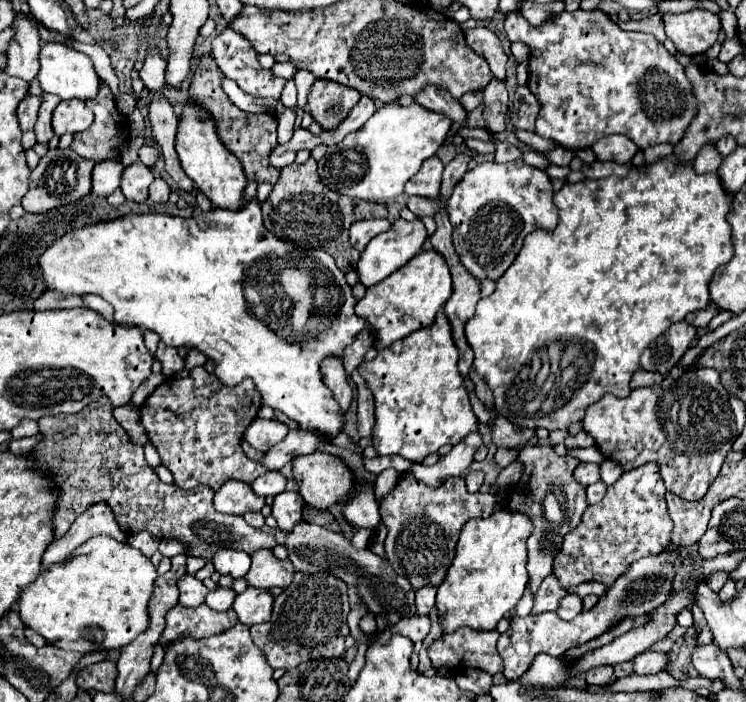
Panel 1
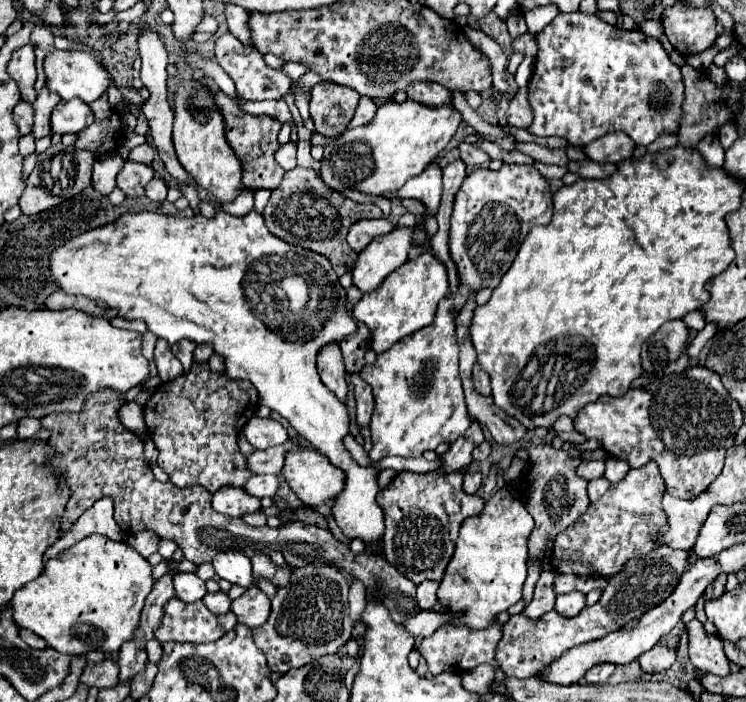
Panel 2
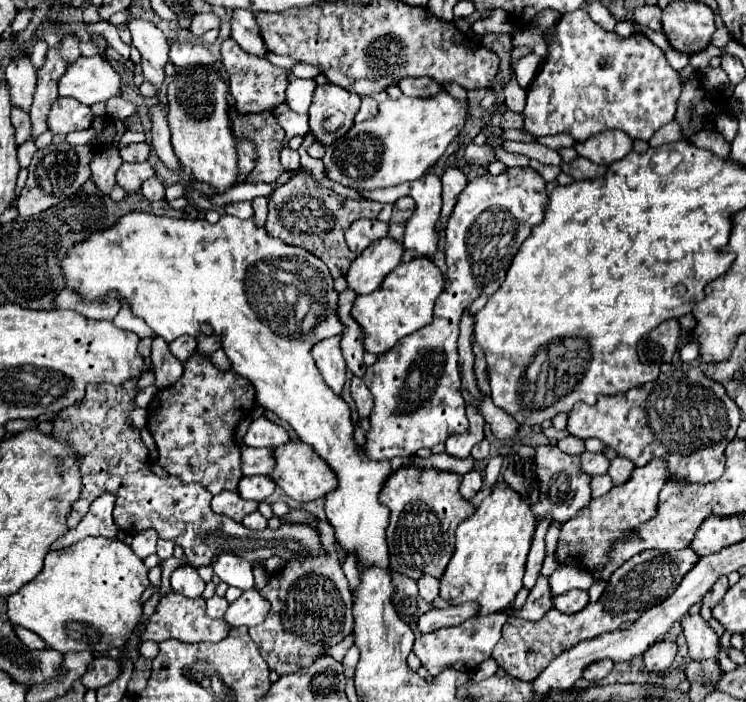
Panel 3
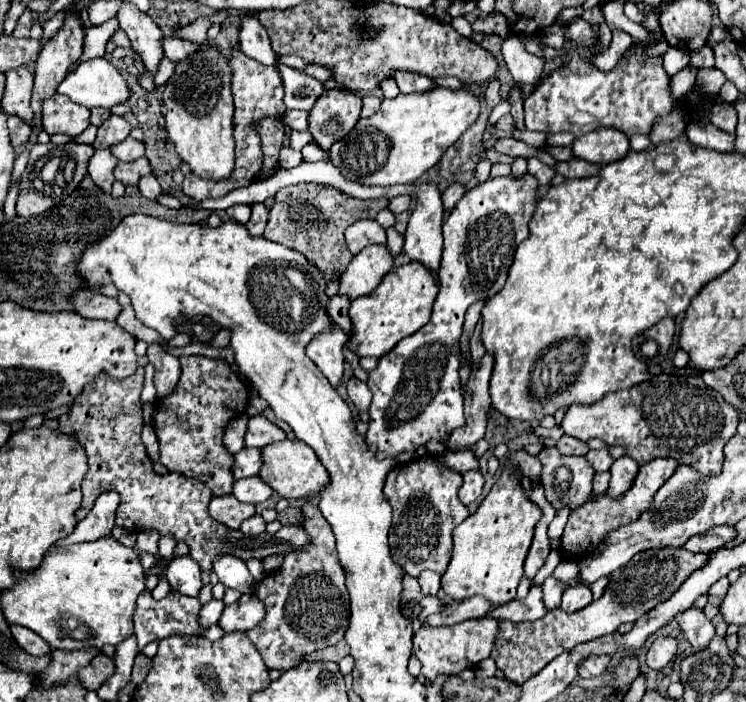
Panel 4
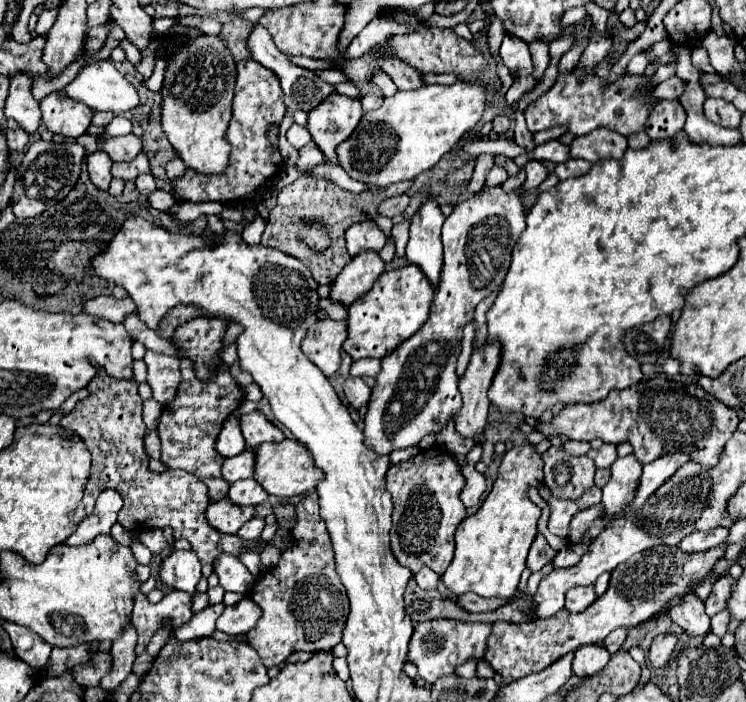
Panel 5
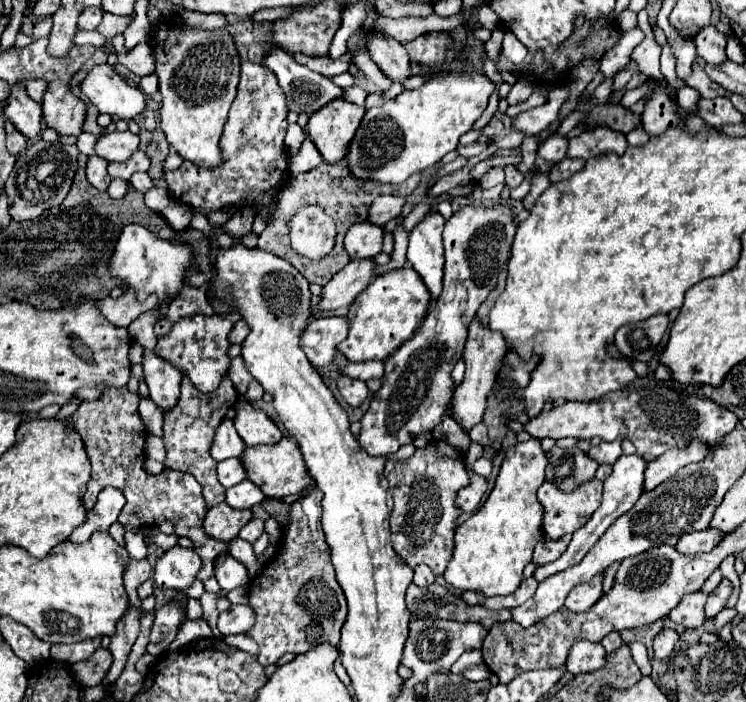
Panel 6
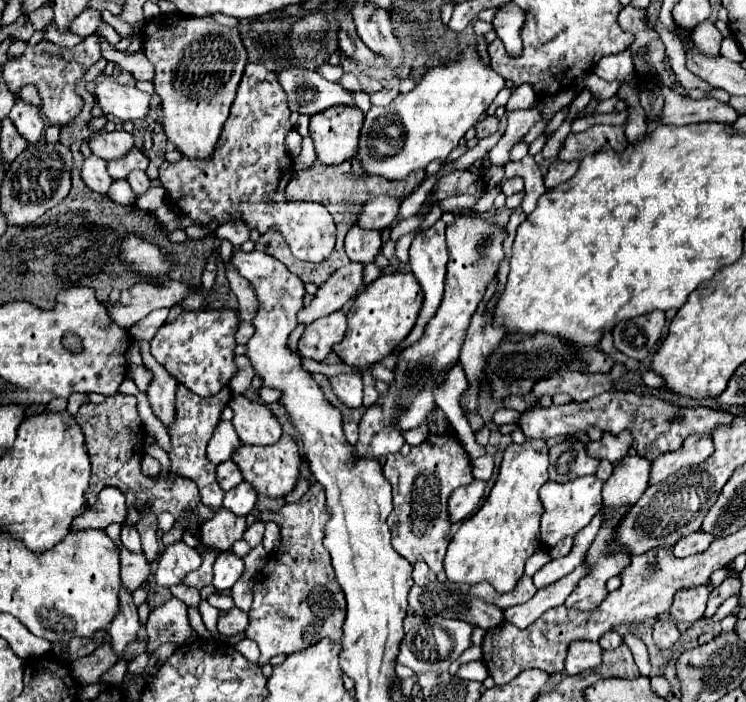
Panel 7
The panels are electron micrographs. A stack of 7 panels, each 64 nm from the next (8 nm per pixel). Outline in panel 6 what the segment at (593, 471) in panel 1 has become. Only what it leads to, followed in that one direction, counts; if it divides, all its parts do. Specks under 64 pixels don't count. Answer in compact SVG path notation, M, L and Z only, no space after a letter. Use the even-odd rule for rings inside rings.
M622 438L614 440L614 442L602 442L600 446L592 446L588 450L588 456L592 460L596 460L598 464L614 464L622 456L620 442L622 442Z

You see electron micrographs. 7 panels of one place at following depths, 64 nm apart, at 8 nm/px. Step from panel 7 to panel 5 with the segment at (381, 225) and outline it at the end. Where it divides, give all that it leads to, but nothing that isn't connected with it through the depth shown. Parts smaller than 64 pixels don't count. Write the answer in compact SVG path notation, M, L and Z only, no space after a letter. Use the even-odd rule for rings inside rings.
M400 194L400 196L394 196L394 198L388 198L388 200L384 200L384 202L380 204L380 214L388 216L388 218L394 218L394 216L400 216L400 214L402 214L402 212L406 210L408 202L410 202L408 194Z

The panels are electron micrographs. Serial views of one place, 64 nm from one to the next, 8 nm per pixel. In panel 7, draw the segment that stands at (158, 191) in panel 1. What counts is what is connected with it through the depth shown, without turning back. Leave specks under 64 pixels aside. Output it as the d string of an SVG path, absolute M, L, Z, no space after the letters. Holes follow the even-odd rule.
M134 170L126 180L130 182L130 186L132 186L132 190L134 190L136 196L144 194L144 192L150 188L150 178L148 178L146 172L142 172L142 170Z

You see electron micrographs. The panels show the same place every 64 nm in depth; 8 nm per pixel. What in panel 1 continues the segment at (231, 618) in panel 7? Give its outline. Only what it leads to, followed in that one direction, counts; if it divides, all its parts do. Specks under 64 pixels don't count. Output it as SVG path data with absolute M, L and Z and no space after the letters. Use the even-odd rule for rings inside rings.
M248 586L242 594L236 596L232 608L236 610L242 624L254 626L268 622L272 614L272 604L274 604L274 596L268 590Z

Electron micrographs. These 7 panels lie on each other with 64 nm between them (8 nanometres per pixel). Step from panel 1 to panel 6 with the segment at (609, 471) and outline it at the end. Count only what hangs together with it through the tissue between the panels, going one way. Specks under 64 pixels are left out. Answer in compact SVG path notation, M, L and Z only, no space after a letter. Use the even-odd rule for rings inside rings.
M632 454L632 456L620 456L612 468L614 468L612 474L604 480L604 498L602 498L600 508L596 510L596 514L590 516L590 520L588 520L580 530L574 532L572 542L568 544L566 552L564 552L558 560L554 560L554 562L550 562L550 564L538 568L538 582L542 582L544 578L548 578L548 576L552 576L552 574L556 574L556 572L560 572L560 570L566 570L566 568L578 564L578 562L588 554L588 550L594 546L596 538L600 538L600 534L604 534L604 532L608 530L608 526L610 526L618 516L622 516L624 512L628 512L628 510L636 504L636 500L642 496L642 490L644 490L642 484L644 484L646 462L644 462L640 456L636 456L636 454Z

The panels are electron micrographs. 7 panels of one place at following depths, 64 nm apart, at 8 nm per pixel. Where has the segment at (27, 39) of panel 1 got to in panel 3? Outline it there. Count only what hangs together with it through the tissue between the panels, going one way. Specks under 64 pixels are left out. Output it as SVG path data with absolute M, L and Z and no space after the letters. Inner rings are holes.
M22 54L10 60L6 66L6 80L10 84L12 106L20 106L22 110L30 110L36 90L36 70L30 62L30 54Z

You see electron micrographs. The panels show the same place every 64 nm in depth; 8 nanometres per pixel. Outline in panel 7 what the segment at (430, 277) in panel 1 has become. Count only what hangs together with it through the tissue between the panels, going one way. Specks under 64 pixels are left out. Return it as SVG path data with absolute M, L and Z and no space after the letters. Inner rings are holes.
M410 272L382 274L354 298L348 310L346 336L334 346L334 352L350 366L370 366L384 360L414 328L422 304L424 292Z

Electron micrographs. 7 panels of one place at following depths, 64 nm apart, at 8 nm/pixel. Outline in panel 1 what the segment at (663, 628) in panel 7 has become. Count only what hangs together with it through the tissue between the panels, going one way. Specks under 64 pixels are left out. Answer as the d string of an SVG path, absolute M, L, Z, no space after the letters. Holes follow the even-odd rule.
M644 652L634 658L634 674L656 674L668 664L666 652Z

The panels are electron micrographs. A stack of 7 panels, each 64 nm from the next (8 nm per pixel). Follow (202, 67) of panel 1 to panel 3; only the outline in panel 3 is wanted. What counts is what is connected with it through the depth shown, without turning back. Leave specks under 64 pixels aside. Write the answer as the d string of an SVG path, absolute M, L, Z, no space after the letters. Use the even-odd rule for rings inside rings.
M230 106L228 114L232 120L234 140L250 140L256 150L256 166L246 176L246 182L276 182L284 172L282 164L278 162L278 154L284 144L284 130L278 120L270 112L238 114L234 106Z

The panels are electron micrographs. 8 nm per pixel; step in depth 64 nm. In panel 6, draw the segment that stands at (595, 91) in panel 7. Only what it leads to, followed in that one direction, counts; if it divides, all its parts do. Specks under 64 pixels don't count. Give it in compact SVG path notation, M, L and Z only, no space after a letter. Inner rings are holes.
M631 59L628 66L615 76L614 86L612 86L612 90L622 90L622 88L624 88L626 84L628 84L629 80L631 79L631 76L638 72L639 70L635 61Z

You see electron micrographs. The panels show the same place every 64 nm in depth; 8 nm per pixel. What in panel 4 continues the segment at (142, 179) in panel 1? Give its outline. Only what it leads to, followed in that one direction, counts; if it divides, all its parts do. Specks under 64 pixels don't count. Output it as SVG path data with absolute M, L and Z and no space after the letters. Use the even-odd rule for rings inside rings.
M138 158L136 162L120 162L114 170L116 180L120 180L124 186L136 186L142 176L150 176L152 168L146 158Z

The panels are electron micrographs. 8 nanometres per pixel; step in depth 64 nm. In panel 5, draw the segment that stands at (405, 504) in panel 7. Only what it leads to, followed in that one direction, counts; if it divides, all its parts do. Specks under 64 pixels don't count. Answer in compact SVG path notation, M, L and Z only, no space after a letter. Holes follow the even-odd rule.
M442 448L422 450L414 458L392 464L386 474L386 490L392 494L392 554L396 560L416 574L422 566L432 568L440 576L454 556L454 532L466 518L466 508L460 502L460 489L466 480L454 456Z

